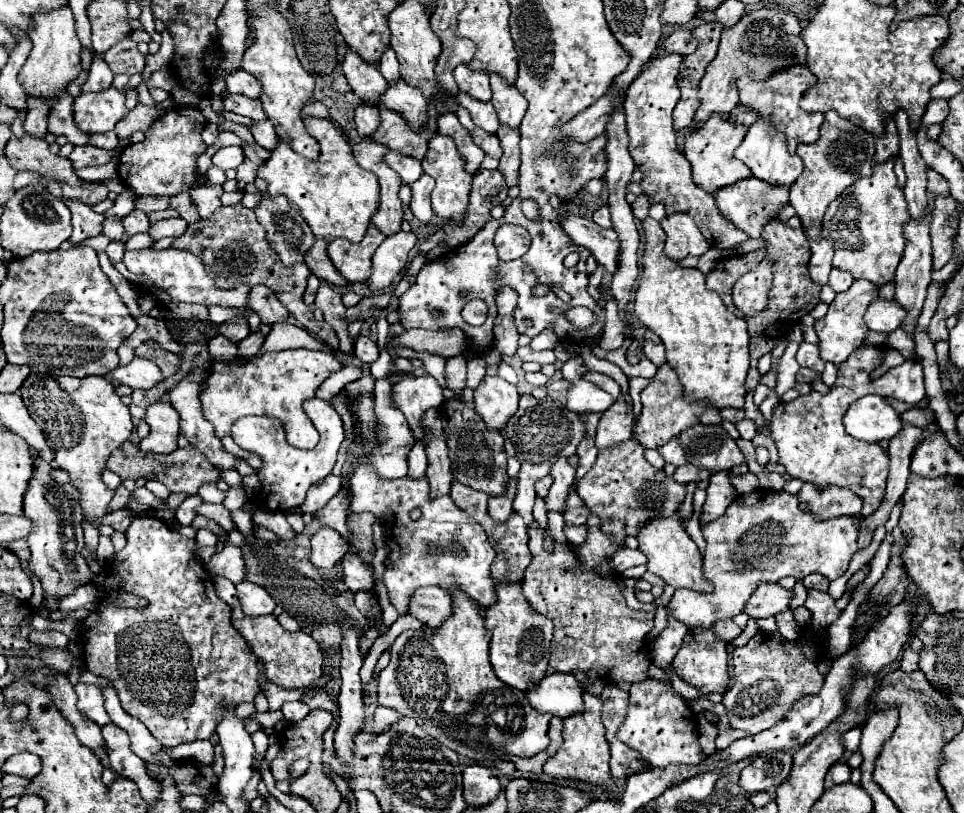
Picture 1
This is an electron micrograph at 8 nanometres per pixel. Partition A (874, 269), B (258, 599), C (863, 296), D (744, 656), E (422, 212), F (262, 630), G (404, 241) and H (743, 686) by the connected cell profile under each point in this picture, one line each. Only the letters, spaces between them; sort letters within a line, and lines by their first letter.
A
B
C
D H
E
F
G

